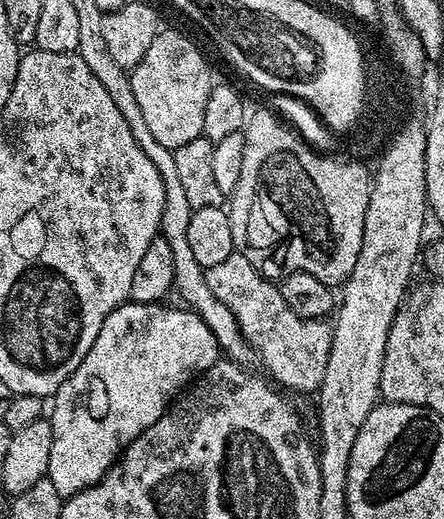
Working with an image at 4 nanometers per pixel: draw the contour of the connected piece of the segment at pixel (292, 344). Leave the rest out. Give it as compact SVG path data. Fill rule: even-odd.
M233 252L230 256L226 256L226 260L222 260L222 264L207 267L206 273L210 292L214 292L214 296L218 296L222 304L226 304L226 308L230 308L230 312L234 314L234 320L238 320L238 328L242 336L252 345L255 357L264 361L271 381L281 387L284 385L290 390L319 391L322 376L326 376L326 360L330 360L332 326L322 318L303 318L295 314L290 304L282 300L279 285L259 274L254 264L246 260L246 256Z

